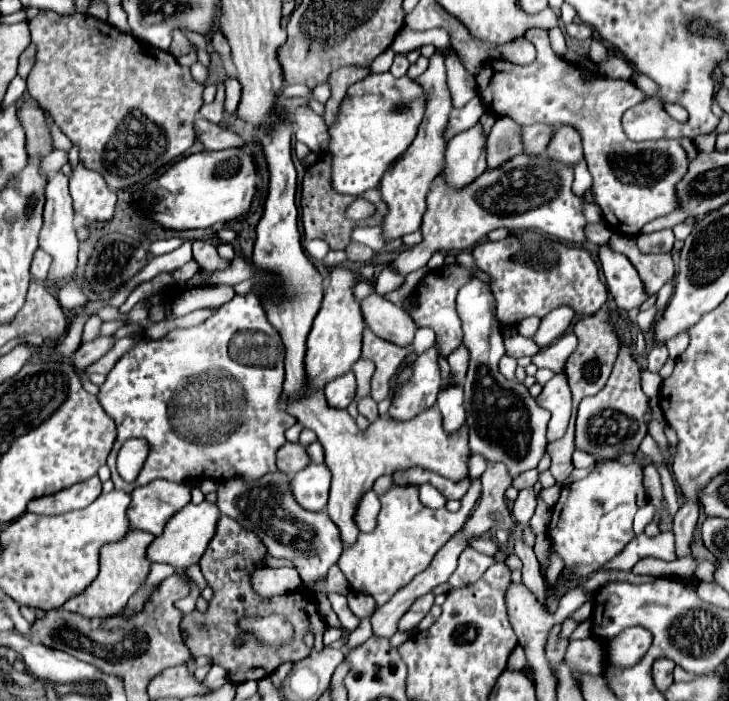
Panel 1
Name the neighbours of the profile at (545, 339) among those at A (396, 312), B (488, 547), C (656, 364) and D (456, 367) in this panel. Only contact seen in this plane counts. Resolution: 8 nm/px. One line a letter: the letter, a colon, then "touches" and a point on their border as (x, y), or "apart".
A: apart
B: apart
C: apart
D: apart

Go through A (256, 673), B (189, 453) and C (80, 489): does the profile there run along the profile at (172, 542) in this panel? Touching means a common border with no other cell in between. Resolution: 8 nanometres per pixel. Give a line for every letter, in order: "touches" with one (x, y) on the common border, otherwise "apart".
A: touches (211, 539)
B: apart
C: apart

